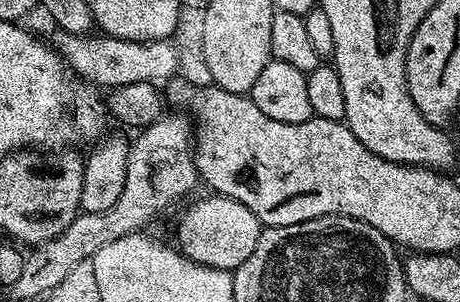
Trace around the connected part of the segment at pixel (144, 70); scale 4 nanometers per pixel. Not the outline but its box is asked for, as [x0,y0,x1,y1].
[51,29,177,91]

